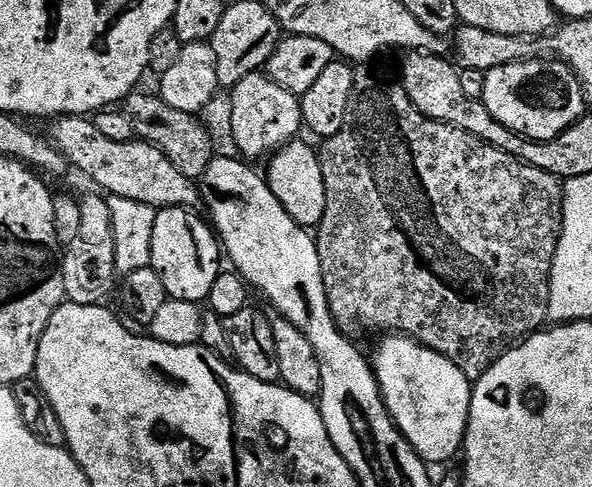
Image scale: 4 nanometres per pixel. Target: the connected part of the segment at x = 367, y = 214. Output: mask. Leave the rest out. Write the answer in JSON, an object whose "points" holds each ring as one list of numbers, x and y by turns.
{"points":[[361,64,354,69,355,84,351,88,351,100,347,108,347,116,343,120,343,128,339,128,339,132,335,132,335,136,324,139,319,146,319,157,321,167,323,168,323,184,325,185,325,195,327,196,327,204,325,211,321,217,321,222,315,228,315,237,317,239,317,251,319,252,319,268,323,268,323,288,327,292,327,304,331,308,331,316,337,321,337,327,344,334,350,336,358,336,364,330,385,330,381,332,392,332,397,336,413,338,419,344,423,344,427,348,431,348,435,352,439,352,439,356,447,356,447,360,451,360,451,364,455,364,455,368,459,368,459,372,463,372,470,380,481,378,489,369,491,369,508,350,518,346,520,342,530,338,532,334,537,333,546,325,549,317,549,277,551,276,551,268,555,260,555,252,557,245,561,239,561,229,563,228,563,200,565,192,563,189,562,179,551,176,547,172,543,172,543,168,535,168,531,164,521,161,520,158,511,156,507,152,503,152,499,148,495,148,491,144,487,144,483,140,479,140,475,136,471,136,471,132,460,130,458,126,448,126,446,122,436,122,427,116,423,116,419,112,419,108,415,108,415,104,411,104,411,96,407,96,405,87,400,81,384,78,377,70,372,70,372,65]]}

